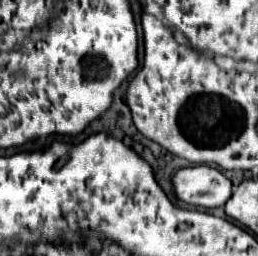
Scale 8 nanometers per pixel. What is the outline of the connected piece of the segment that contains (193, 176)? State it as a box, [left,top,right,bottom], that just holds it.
[173,165,233,209]

